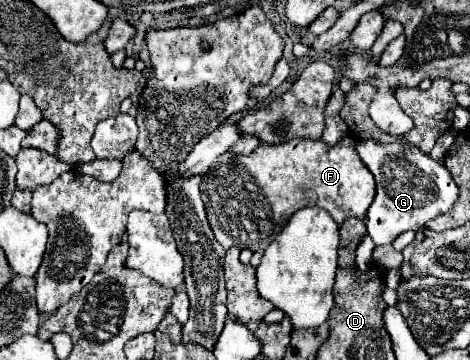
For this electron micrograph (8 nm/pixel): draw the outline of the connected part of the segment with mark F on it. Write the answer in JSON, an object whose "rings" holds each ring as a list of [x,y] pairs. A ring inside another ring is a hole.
{"rings":[[[353,137],[341,139],[337,145],[329,147],[323,141],[311,139],[291,139],[277,145],[261,145],[251,155],[221,155],[217,163],[203,175],[201,181],[201,199],[207,209],[209,225],[215,233],[215,239],[223,249],[239,247],[251,251],[265,251],[273,239],[285,227],[285,221],[299,209],[305,207],[305,197],[313,197],[317,207],[327,209],[337,223],[343,223],[349,217],[365,217],[367,209],[375,197],[375,179],[367,171],[365,163],[357,155]]]}

